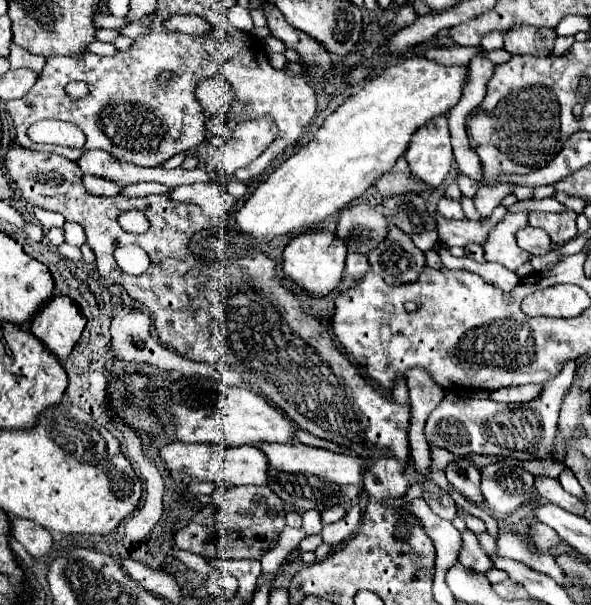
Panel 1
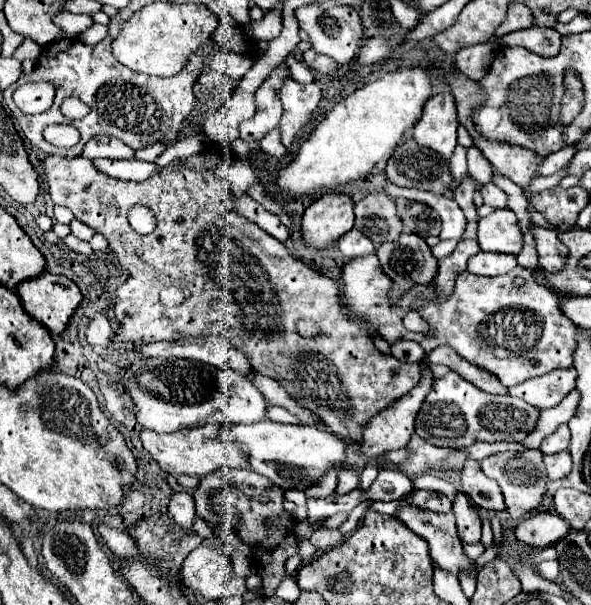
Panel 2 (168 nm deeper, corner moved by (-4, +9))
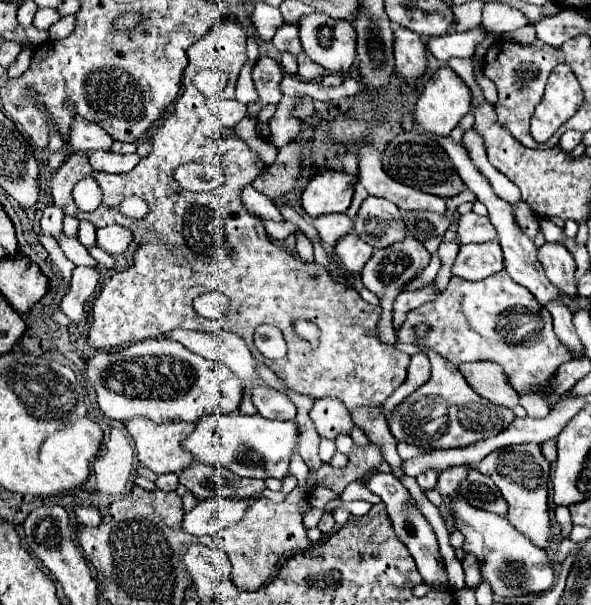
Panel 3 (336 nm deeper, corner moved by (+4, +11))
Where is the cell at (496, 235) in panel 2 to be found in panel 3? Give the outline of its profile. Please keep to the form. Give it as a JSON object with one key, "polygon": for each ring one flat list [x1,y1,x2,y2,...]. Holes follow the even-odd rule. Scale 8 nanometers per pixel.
{"polygon":[[474,211,458,217,460,243,484,243,496,239,496,229,488,217,480,217]]}

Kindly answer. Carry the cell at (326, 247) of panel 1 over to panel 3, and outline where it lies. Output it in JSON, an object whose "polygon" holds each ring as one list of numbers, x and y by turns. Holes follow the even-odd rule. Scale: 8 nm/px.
{"polygon":[[320,171,302,193,302,207,310,217,322,213,344,213,354,195,356,177,346,171]]}

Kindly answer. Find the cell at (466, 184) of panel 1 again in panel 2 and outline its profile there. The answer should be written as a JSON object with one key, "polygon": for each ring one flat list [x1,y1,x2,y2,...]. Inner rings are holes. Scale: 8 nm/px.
{"polygon":[[464,177,464,181,456,187,454,191,454,199,456,203,462,207,466,219,468,219,468,227,466,227,466,233,462,239,472,239,476,237,476,223,478,223,478,215,476,215,476,207,474,207,474,191,478,189,478,183,472,179,472,177]]}

